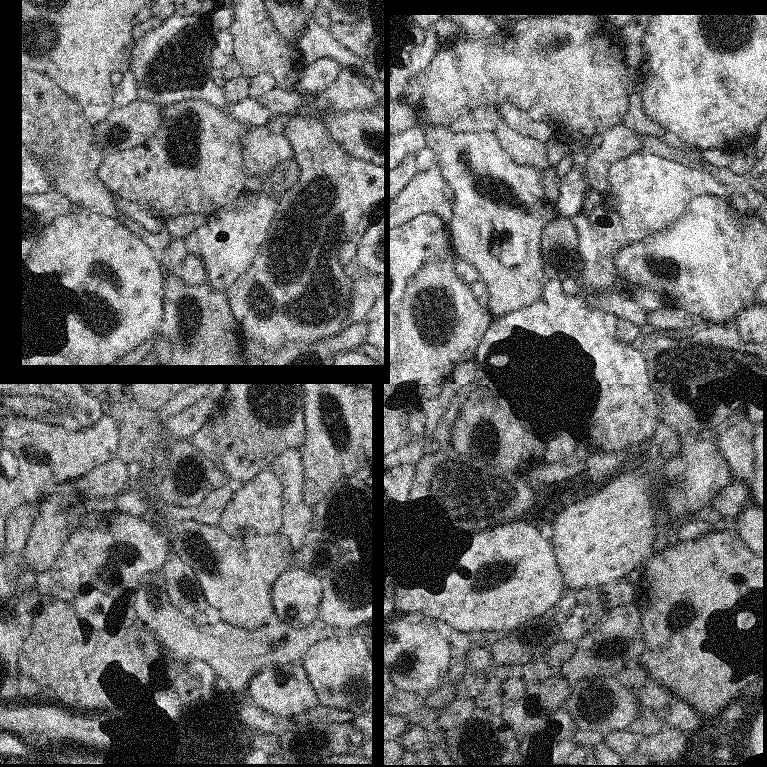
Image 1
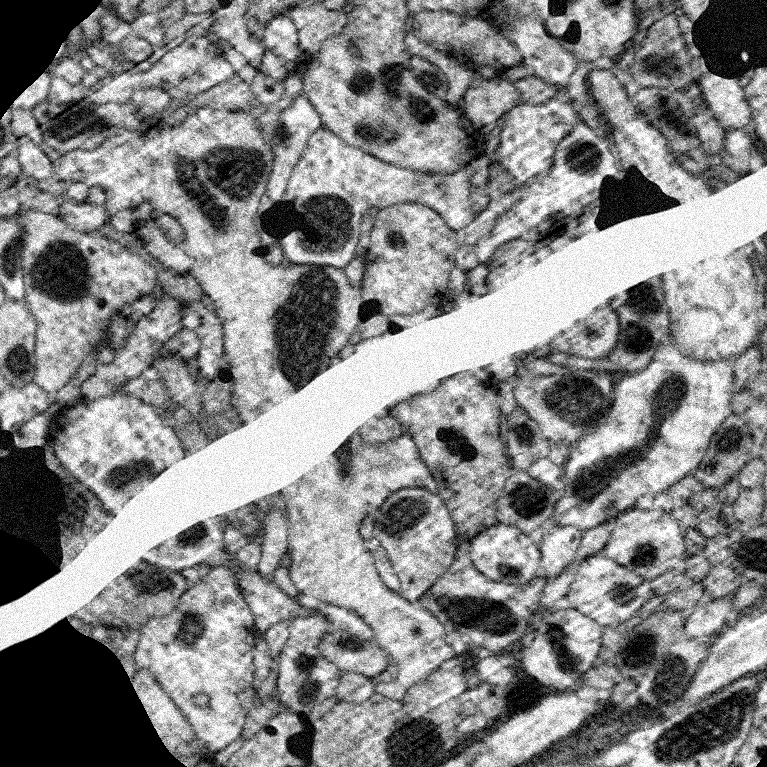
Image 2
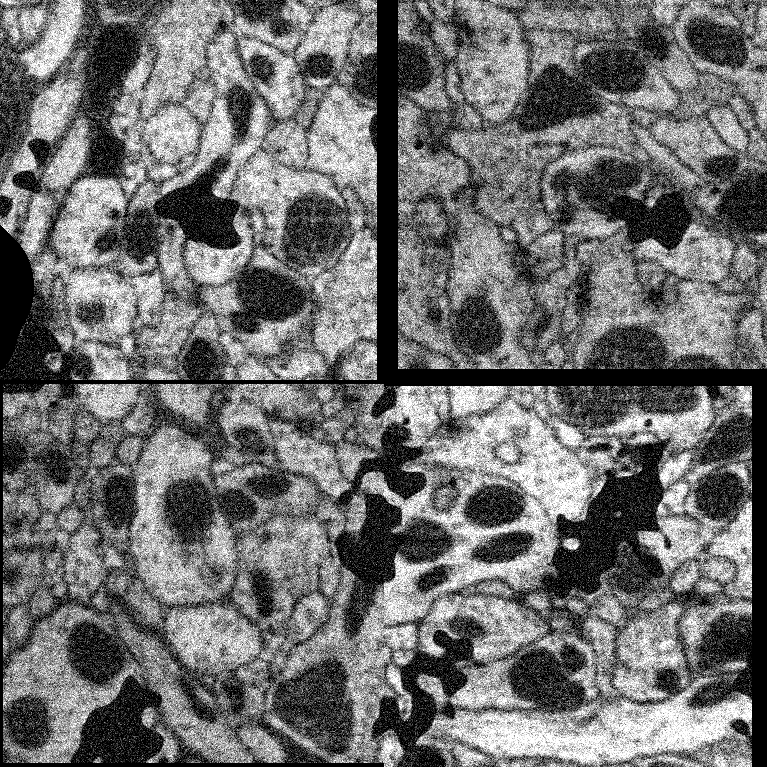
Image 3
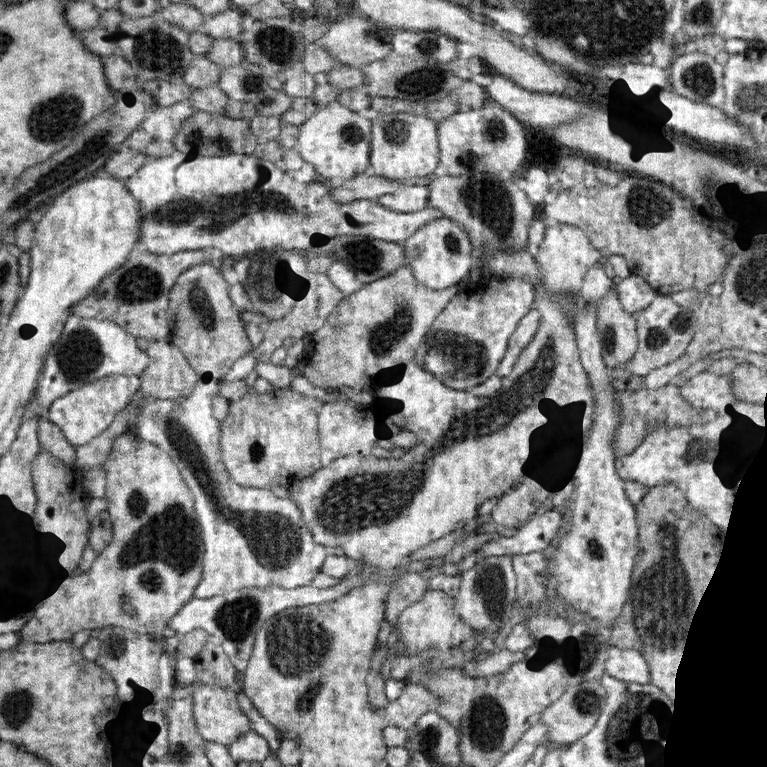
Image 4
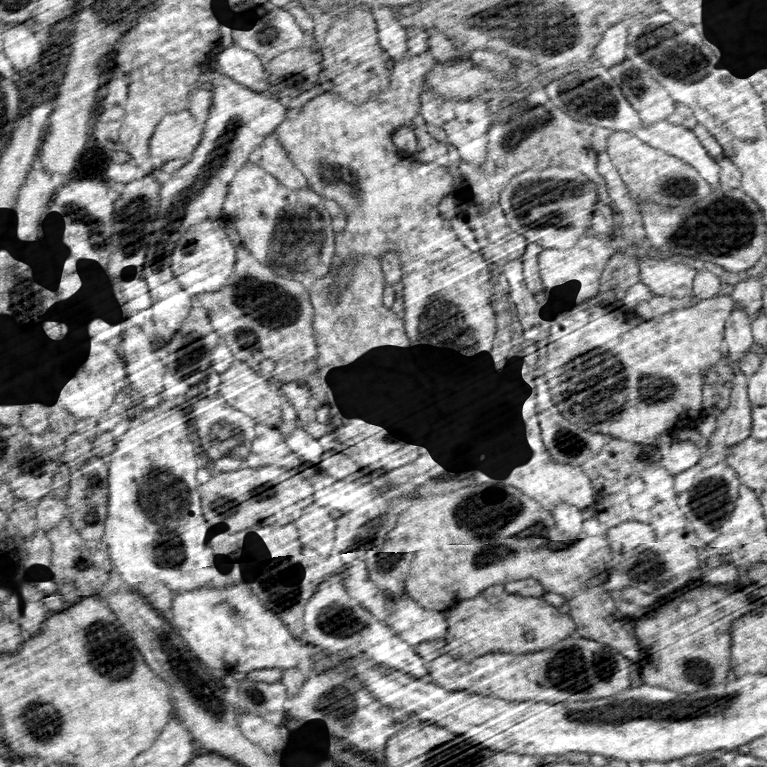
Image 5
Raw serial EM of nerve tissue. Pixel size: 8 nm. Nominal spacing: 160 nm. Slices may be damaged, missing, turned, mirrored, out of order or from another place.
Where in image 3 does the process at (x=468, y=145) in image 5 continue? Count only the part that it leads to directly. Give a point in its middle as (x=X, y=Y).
(x=492, y=57)

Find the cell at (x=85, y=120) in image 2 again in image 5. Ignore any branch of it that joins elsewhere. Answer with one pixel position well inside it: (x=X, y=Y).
(x=747, y=294)

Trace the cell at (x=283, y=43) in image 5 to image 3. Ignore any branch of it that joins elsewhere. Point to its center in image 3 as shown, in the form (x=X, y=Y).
(x=262, y=10)

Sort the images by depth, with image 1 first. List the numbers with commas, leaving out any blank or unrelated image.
1, 2, 4, 5, 3

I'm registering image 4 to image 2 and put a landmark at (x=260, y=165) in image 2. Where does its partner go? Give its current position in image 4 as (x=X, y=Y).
(x=269, y=619)

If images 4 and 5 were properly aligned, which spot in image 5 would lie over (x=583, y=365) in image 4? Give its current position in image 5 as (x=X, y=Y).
(x=301, y=114)

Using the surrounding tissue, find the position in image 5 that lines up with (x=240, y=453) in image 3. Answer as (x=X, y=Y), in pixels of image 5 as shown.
(x=219, y=458)

